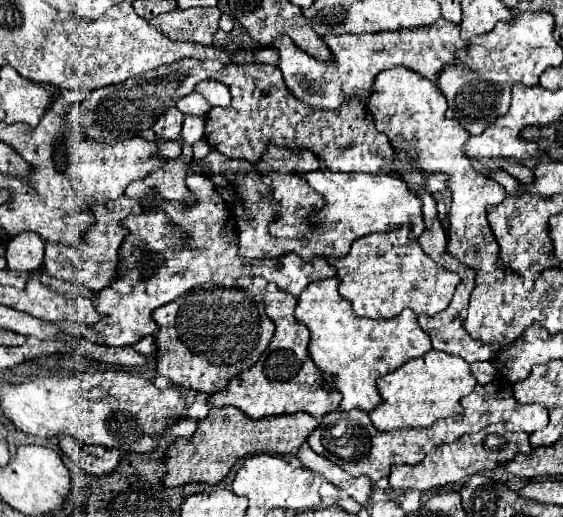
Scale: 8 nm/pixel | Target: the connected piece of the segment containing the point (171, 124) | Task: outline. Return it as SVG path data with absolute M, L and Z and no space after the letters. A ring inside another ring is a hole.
M171 107L157 119L157 123L153 125L153 133L157 139L175 141L175 137L181 135L181 123L183 123L183 113L177 107Z

